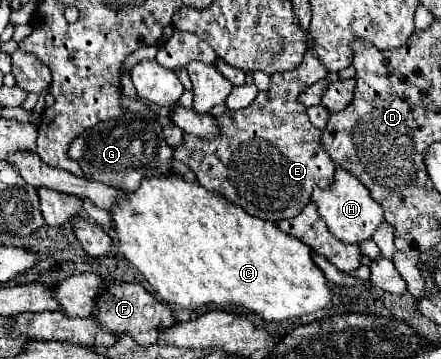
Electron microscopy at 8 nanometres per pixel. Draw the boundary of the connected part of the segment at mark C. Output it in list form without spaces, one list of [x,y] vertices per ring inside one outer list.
[[[178,173],[144,179],[138,191],[126,193],[126,199],[122,197],[114,203],[110,215],[120,255],[146,277],[166,303],[184,309],[198,309],[208,303],[216,303],[218,307],[238,305],[258,313],[264,321],[284,321],[332,305],[326,277],[312,263],[306,243],[280,231],[274,223],[248,215],[220,193],[206,191],[200,183],[186,181]]]

